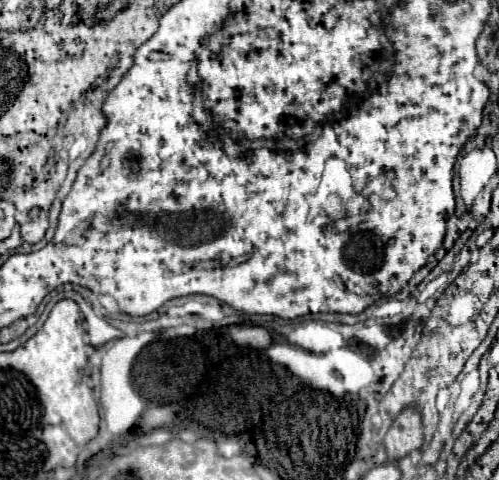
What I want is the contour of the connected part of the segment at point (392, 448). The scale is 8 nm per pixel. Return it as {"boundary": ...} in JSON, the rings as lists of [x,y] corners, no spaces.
{"boundary":[[[415,409],[403,411],[385,435],[387,459],[397,461],[423,445],[423,423]]]}

